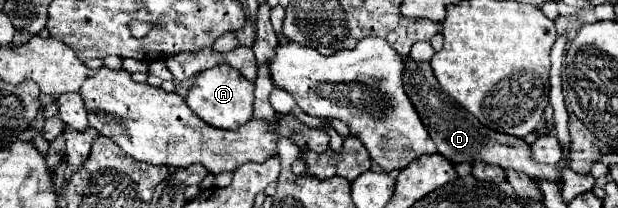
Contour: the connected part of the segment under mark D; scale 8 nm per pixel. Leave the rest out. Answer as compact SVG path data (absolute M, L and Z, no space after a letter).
M411 56L405 58L403 90L407 90L407 96L411 96L411 104L415 106L419 118L423 120L423 126L427 128L429 136L433 138L437 152L441 156L445 156L447 160L451 160L455 164L483 160L483 162L489 162L489 164L497 164L501 168L513 168L513 170L525 172L531 178L545 178L545 180L561 182L557 166L535 162L531 158L531 146L525 140L481 126L475 116L471 116L451 96L447 96L443 92L443 88L439 86L437 78L433 76L429 62L415 62Z

